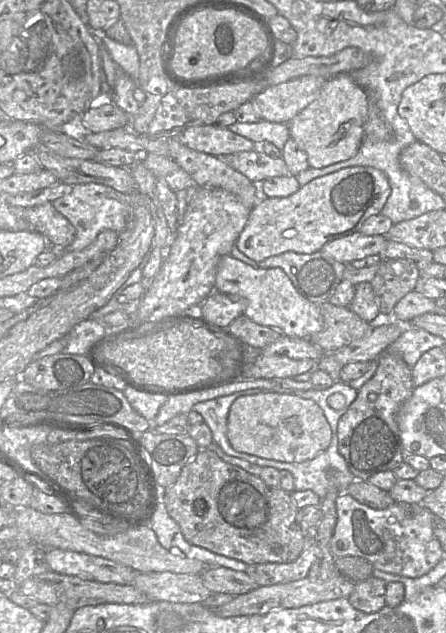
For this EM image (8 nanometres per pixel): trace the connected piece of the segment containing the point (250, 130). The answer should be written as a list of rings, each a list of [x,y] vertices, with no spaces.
[[[262,119],[256,123],[239,123],[236,121],[227,129],[253,141],[255,145],[269,142],[281,151],[290,138],[288,124],[273,123]]]

